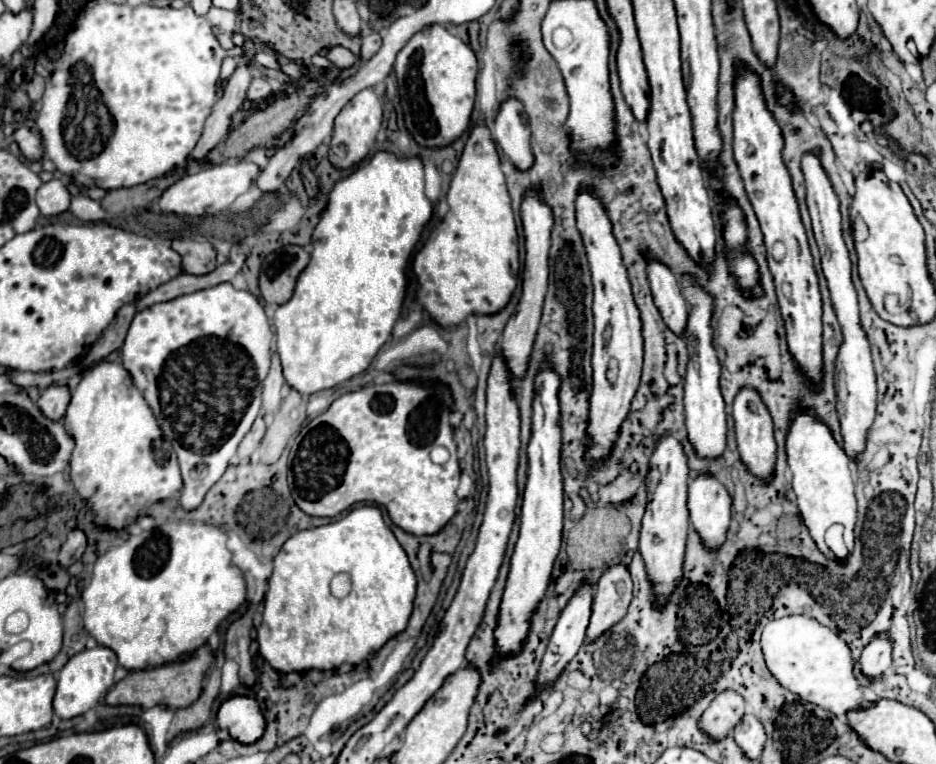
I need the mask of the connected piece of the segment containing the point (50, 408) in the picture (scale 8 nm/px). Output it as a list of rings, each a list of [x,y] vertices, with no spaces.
[[[49,385],[39,397],[37,405],[49,419],[63,419],[65,409],[71,401],[71,391],[67,385]]]

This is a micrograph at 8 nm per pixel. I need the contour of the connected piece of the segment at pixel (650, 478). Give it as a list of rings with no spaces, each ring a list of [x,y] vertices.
[[[663,433],[655,445],[655,451],[649,461],[647,475],[647,509],[643,517],[643,529],[639,539],[639,551],[647,565],[647,575],[655,583],[653,593],[655,601],[663,603],[677,581],[681,579],[681,565],[685,553],[685,539],[689,529],[689,511],[687,511],[687,481],[689,465],[683,451],[683,445],[675,435]]]

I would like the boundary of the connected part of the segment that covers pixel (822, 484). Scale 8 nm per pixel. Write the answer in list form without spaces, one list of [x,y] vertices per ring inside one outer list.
[[[795,409],[787,429],[787,463],[793,473],[793,491],[797,495],[799,513],[815,539],[817,547],[827,555],[833,557],[825,543],[825,531],[841,523],[845,527],[845,543],[849,551],[853,549],[853,527],[857,521],[857,503],[853,493],[853,477],[851,477],[851,459],[845,449],[835,441],[831,429],[817,417],[805,415],[803,409]]]

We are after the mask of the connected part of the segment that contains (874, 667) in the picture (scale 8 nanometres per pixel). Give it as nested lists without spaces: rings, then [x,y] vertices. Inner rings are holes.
[[[887,633],[875,635],[871,643],[863,649],[861,655],[861,669],[869,677],[877,677],[889,669],[893,661],[893,651],[891,651],[891,637]]]

